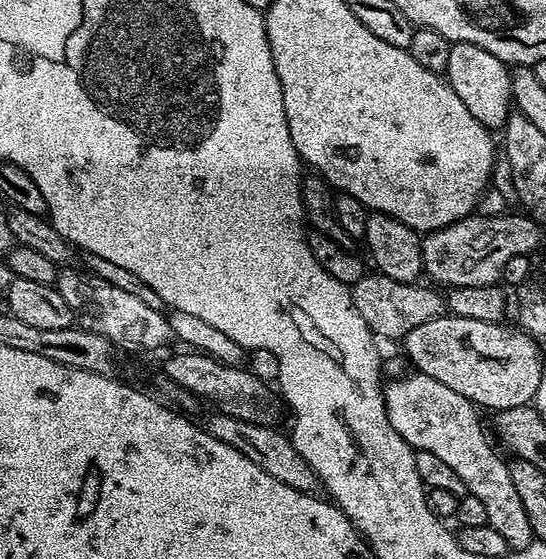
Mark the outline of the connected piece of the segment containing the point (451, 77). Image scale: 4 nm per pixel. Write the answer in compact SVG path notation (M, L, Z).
M457 41L450 47L450 60L446 63L446 80L448 86L466 103L466 111L478 119L488 130L499 130L513 113L512 74L509 66L499 61L490 51L482 51L474 43Z

